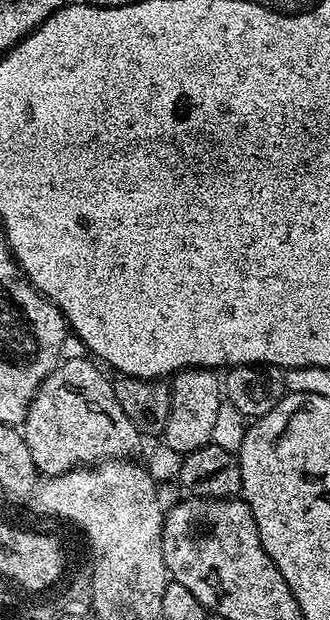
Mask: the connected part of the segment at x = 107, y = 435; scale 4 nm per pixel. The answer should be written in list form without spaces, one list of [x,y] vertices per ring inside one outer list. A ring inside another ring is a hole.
[[[83,357],[61,361],[40,384],[22,426],[37,474],[57,477],[77,467],[95,467],[102,461],[133,456],[132,452],[142,442],[142,434],[130,423],[126,411],[122,411],[116,398],[116,386],[110,377],[108,381],[107,375],[95,360]]]

